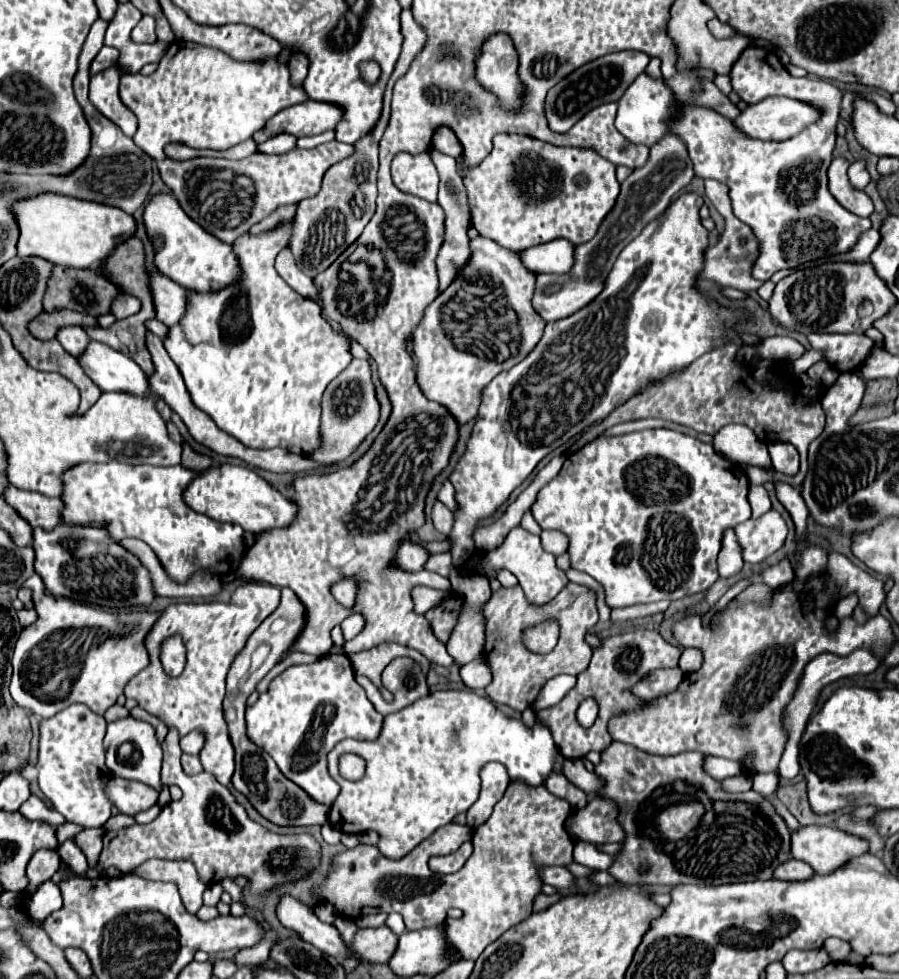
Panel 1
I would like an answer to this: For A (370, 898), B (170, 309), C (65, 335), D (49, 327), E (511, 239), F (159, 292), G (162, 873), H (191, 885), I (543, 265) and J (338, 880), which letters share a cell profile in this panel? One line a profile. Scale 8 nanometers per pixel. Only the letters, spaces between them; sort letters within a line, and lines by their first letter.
A J
B F
C
D
E
G H
I

